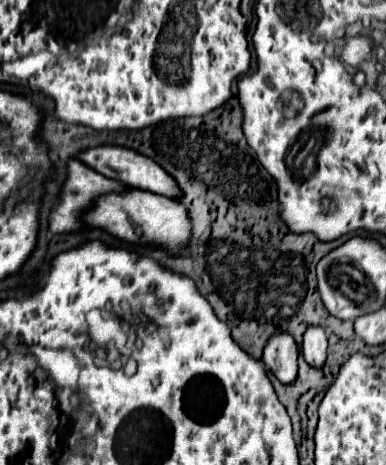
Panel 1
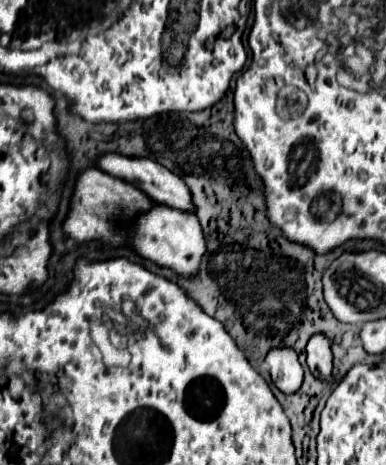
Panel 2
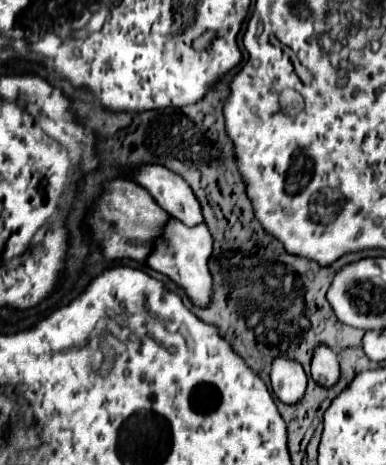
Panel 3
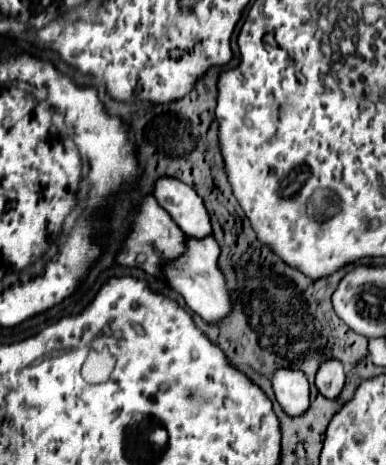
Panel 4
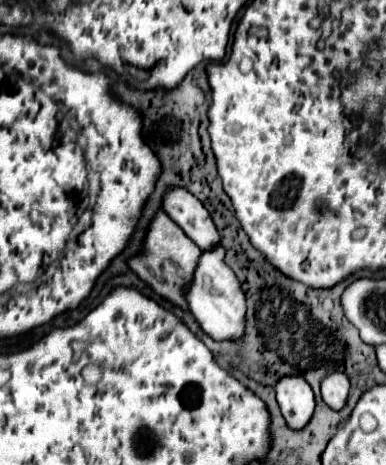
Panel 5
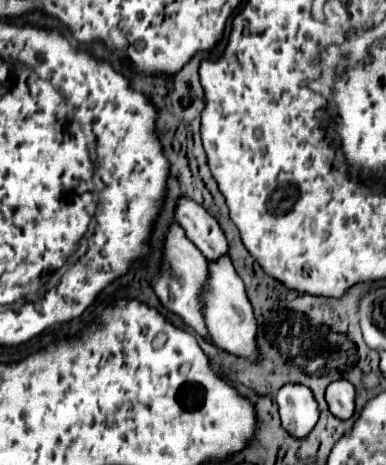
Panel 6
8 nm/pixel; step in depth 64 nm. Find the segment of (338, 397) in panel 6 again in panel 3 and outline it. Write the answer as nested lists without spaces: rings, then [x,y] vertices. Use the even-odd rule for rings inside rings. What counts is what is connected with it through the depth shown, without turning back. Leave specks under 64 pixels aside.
[[[318,346],[312,358],[312,378],[324,388],[332,388],[340,380],[338,356],[328,346]]]

